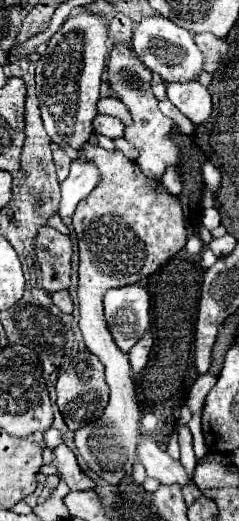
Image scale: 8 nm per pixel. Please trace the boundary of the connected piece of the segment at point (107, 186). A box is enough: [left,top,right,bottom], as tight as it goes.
[72,142,186,484]

